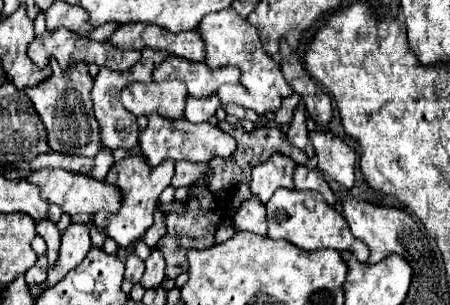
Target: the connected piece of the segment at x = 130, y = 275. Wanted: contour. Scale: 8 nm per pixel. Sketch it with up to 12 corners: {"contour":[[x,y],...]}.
{"contour":[[127,258],[125,280],[137,284],[145,272],[143,260]]}

